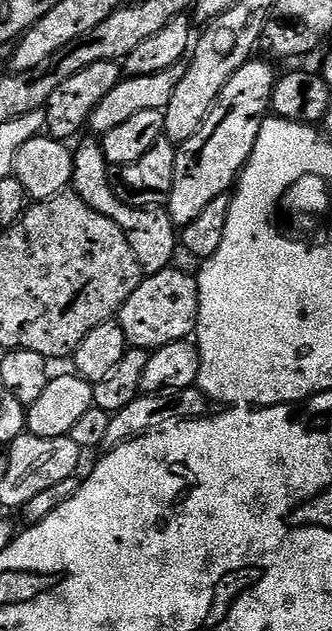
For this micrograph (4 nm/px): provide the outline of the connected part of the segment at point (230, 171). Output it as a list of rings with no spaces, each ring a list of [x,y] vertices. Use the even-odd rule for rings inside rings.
[[[252,59],[248,63],[244,63],[244,67],[240,67],[240,71],[236,71],[236,75],[232,75],[232,79],[228,79],[228,87],[224,87],[224,91],[220,91],[218,101],[212,107],[208,119],[204,119],[204,127],[200,127],[200,131],[196,131],[196,135],[192,135],[192,139],[177,146],[176,171],[172,179],[172,191],[168,198],[168,212],[175,226],[185,227],[188,223],[192,223],[192,219],[200,216],[204,207],[208,207],[208,203],[212,203],[212,199],[227,196],[235,188],[238,178],[241,177],[242,168],[246,166],[256,147],[260,127],[268,116],[270,96],[276,80],[276,72],[274,73],[273,67],[269,65],[271,62],[258,60]]]

